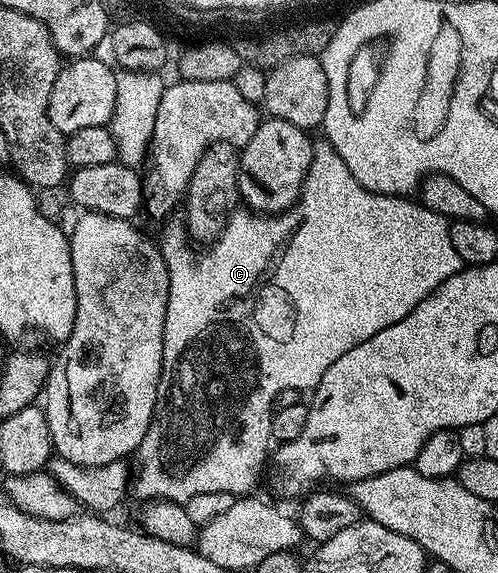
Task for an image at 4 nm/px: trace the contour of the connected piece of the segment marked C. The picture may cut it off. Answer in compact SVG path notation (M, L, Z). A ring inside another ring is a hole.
M323 142L313 154L313 162L303 179L303 187L299 189L299 198L295 205L278 214L260 214L250 210L236 210L229 218L225 230L198 256L196 249L189 243L182 223L171 224L163 232L161 251L167 263L169 274L169 298L165 310L165 326L163 327L163 369L159 383L159 397L155 403L155 417L151 419L145 438L139 443L139 492L146 498L166 498L170 501L186 502L197 494L228 492L237 498L254 493L259 484L259 471L264 471L273 448L271 438L271 413L275 407L275 399L281 390L293 387L294 390L314 390L319 385L325 370L361 342L373 338L385 326L393 326L393 322L401 322L429 294L441 286L453 274L463 269L461 254L453 247L451 226L446 216L437 214L426 208L422 202L405 196L386 196L370 192L353 178L349 166L341 160L337 150Z

